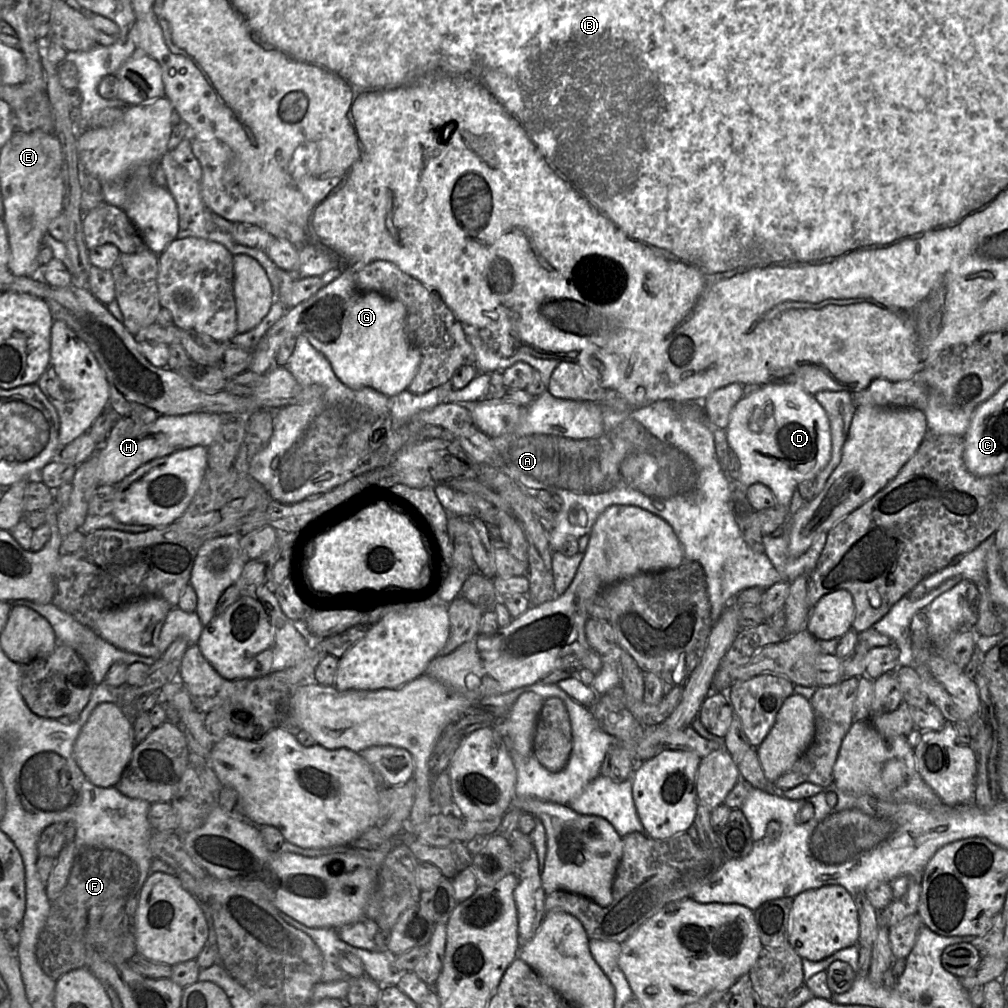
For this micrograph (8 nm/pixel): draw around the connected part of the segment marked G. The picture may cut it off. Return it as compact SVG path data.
M343 270L334 281L325 285L308 300L289 308L259 340L251 351L248 370L264 375L276 364L276 356L282 343L289 338L305 335L310 343L331 363L338 378L352 389L373 388L393 397L409 388L420 362L421 352L412 341L407 325L407 309L399 300L378 292L363 292L356 285L356 272Z

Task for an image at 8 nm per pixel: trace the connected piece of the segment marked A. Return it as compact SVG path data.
M545 391L540 396L535 397L535 400L529 405L521 406L519 422L511 432L493 439L494 446L502 461L502 466L499 468L501 471L518 483L526 493L535 495L534 491L547 490L561 497L563 501L561 510L555 514L554 527L548 533L548 542L554 551L552 556L552 572L556 596L562 595L569 588L584 557L584 553L580 552L572 557L566 557L559 551L561 546L569 538L579 539L586 534L590 534L598 516L612 505L632 505L640 507L659 516L673 528L683 548L684 562L696 561L700 563L707 575L713 625L716 623L727 604L742 591L753 587L767 590L781 580L778 572L767 557L767 554L758 553L751 549L739 531L729 508L729 499L733 486L726 479L716 456L712 428L704 424L703 421L691 419L681 414L681 405L679 405L679 403L685 402L657 401L642 408L629 406L628 409L617 410L600 403L555 398L548 391Z

